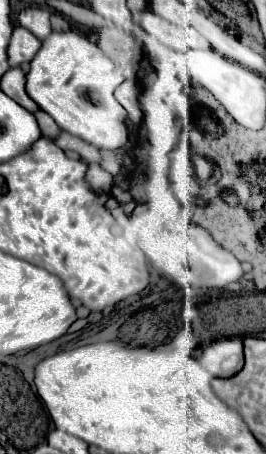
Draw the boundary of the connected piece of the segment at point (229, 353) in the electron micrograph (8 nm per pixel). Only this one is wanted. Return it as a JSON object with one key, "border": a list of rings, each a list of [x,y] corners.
{"border":[[[223,338],[207,348],[203,348],[199,356],[199,364],[205,366],[205,370],[211,376],[229,378],[237,374],[243,366],[243,344],[241,338]]]}

